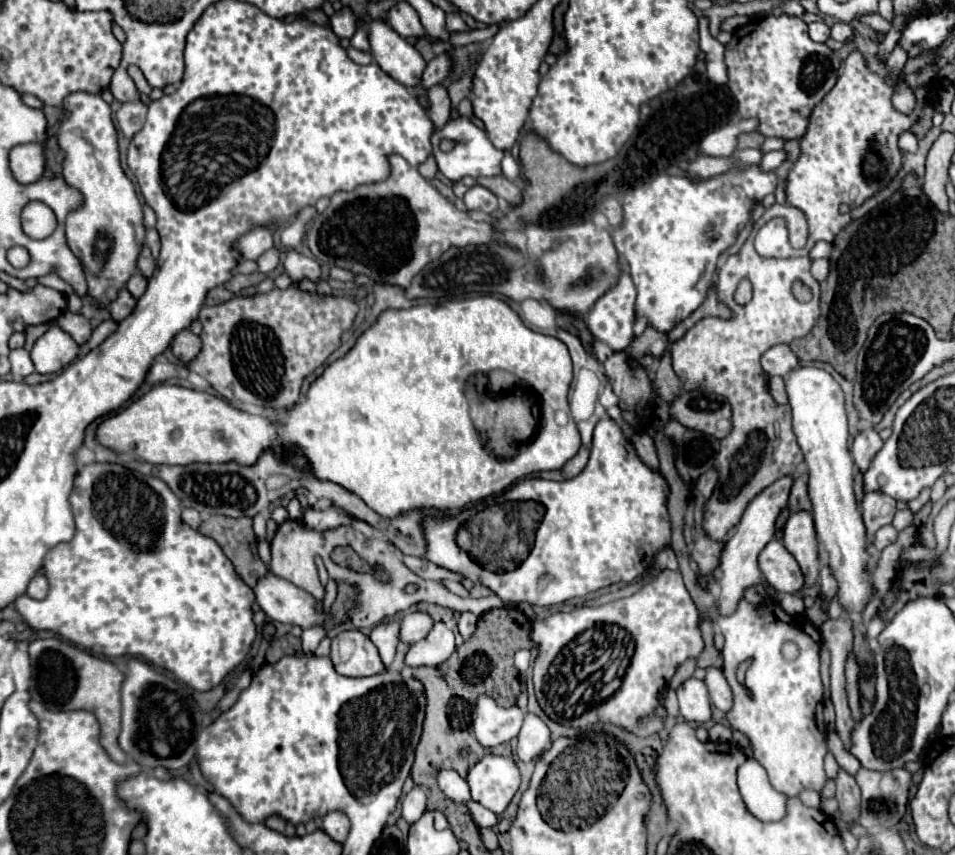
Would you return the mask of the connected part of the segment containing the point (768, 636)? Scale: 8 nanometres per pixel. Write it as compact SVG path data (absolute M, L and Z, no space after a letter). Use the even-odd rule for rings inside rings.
M741 599L737 611L729 617L719 617L717 627L721 629L725 637L723 647L723 673L725 679L733 691L733 707L727 711L727 721L733 729L741 731L753 747L753 757L765 767L771 785L785 793L787 797L797 797L803 789L821 791L827 775L823 769L823 759L827 755L825 745L825 723L823 723L823 687L821 687L821 675L819 675L819 649L821 649L821 635L817 627L807 617L791 617L785 613L777 603L763 603L759 607L747 603ZM785 641L793 641L799 645L799 657L793 661L787 661L781 653L781 647ZM753 657L753 663L747 669L745 685L739 685L735 679L735 669L741 661ZM749 689L753 697L745 693Z

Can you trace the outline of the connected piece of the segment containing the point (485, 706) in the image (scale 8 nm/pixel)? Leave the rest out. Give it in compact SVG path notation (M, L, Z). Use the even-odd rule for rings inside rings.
M479 695L477 699L477 707L472 711L472 729L477 737L477 741L483 745L483 747L495 747L495 745L501 745L501 743L507 743L511 741L513 737L519 735L519 729L523 725L523 717L525 713L515 705L515 707L501 707L497 705L497 701L493 697L487 697L487 695Z

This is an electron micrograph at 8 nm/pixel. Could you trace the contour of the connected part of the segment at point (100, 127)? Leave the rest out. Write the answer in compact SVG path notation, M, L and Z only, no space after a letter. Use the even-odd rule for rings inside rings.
M69 93L63 99L63 111L65 117L57 131L57 141L63 151L61 177L83 195L81 207L67 215L67 243L85 269L89 295L95 301L103 301L101 305L107 305L117 297L119 287L137 271L137 255L145 241L143 211L133 183L121 169L117 131L103 97Z

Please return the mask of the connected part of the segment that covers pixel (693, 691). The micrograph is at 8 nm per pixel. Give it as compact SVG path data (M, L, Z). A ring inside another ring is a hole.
M691 677L687 679L679 689L679 709L685 721L697 721L697 723L707 723L711 719L711 701L709 693L703 681Z

